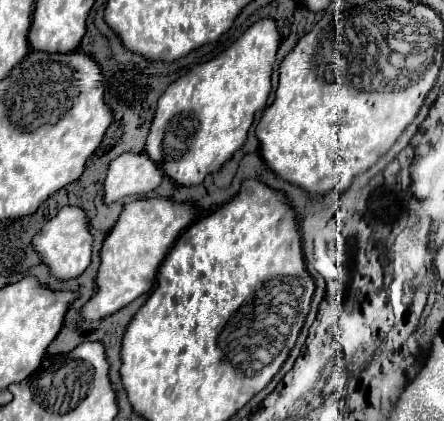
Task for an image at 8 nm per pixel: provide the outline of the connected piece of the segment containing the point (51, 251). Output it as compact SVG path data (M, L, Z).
M76 206L62 208L52 220L46 222L46 226L34 236L34 248L42 256L44 264L48 264L50 272L60 280L78 278L90 264L90 252L92 252L94 236L88 228L88 216L84 210Z

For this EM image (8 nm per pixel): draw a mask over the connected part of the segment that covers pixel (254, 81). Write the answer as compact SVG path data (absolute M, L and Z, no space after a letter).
M272 18L258 20L228 50L206 64L198 64L166 88L158 100L158 110L146 140L146 154L164 170L168 178L182 186L200 184L208 174L216 172L224 162L232 158L236 150L244 146L246 134L254 122L254 114L264 110L270 96L270 74L280 40L282 36L278 32L278 24Z

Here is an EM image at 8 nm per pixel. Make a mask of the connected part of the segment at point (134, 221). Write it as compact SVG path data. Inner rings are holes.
M142 198L124 206L116 226L108 232L100 252L100 270L96 276L98 296L94 296L84 308L84 320L102 320L120 308L134 302L138 296L150 292L156 282L156 272L182 230L196 220L198 208L190 202L174 202L170 198Z

